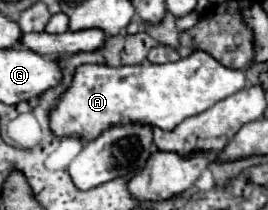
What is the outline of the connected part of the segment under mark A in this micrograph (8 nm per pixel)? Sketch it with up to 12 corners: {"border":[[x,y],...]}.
{"border":[[208,52],[84,64],[56,136],[146,122],[172,130],[246,86]]}

